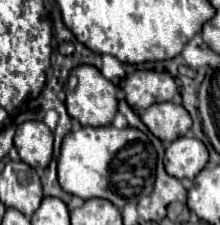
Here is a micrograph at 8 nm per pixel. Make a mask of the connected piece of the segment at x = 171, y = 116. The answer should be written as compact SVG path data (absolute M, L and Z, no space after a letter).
M174 102L152 104L144 112L140 112L140 118L148 126L148 130L162 142L172 142L184 136L192 126L188 110L182 104Z

